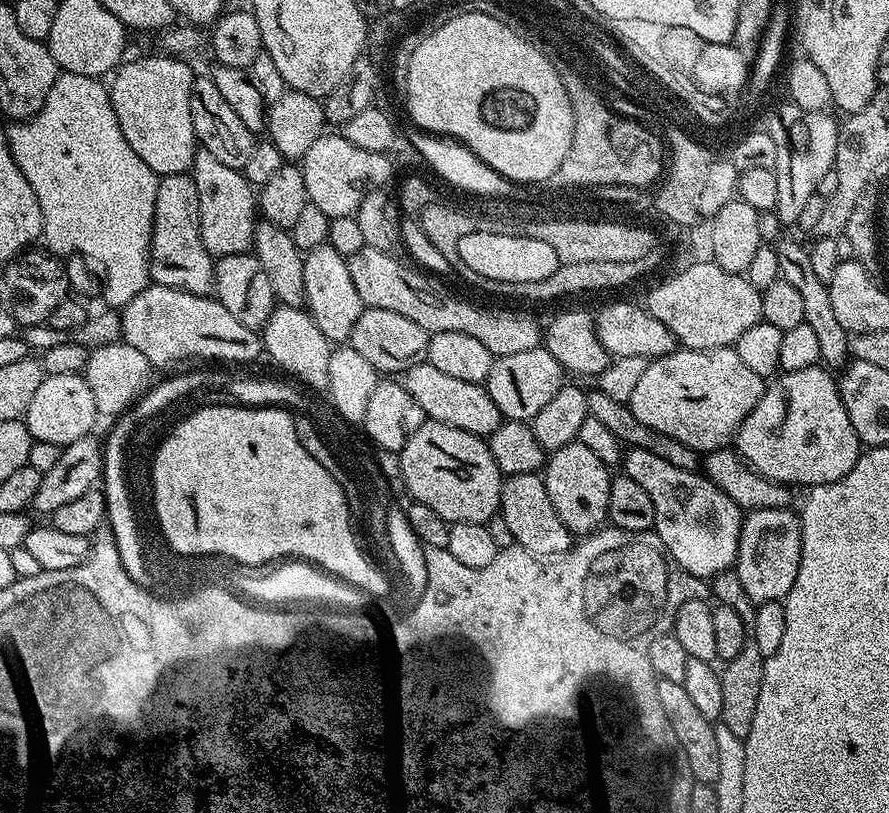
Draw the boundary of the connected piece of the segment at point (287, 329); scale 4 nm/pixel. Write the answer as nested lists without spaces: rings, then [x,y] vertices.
[[[278,306],[270,314],[262,329],[262,348],[278,367],[292,376],[297,376],[312,388],[327,389],[330,378],[330,358],[334,348],[318,330],[314,318],[303,307],[285,308]]]

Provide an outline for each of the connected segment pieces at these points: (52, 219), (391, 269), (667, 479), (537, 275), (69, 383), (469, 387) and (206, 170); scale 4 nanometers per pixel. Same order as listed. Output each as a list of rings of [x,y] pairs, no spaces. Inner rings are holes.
[[[82,74],[57,75],[39,114],[31,120],[13,123],[12,128],[7,129],[8,145],[18,162],[18,170],[22,170],[38,198],[44,215],[42,240],[48,243],[45,244],[47,251],[60,258],[75,254],[93,265],[100,264],[104,271],[104,300],[108,303],[105,305],[112,310],[123,310],[130,298],[142,294],[152,280],[150,246],[154,198],[160,182],[156,172],[130,150],[122,126],[118,126],[118,114],[114,114],[109,89],[100,84],[99,79]]]
[[[365,246],[358,254],[347,257],[350,266],[350,278],[354,282],[354,290],[358,290],[358,298],[362,298],[365,308],[378,310],[395,310],[410,318],[410,322],[418,322],[422,330],[429,334],[434,332],[457,332],[470,334],[470,338],[478,338],[486,350],[494,358],[506,354],[522,354],[522,350],[534,350],[542,344],[542,324],[539,324],[528,312],[511,312],[508,308],[479,308],[460,296],[455,296],[443,279],[413,266],[403,264],[390,252],[374,250]]]
[[[629,447],[623,453],[622,472],[623,475],[634,478],[634,482],[638,482],[638,486],[642,486],[642,490],[646,490],[646,494],[650,494],[650,502],[654,502],[654,518],[656,519],[654,530],[662,538],[664,549],[668,551],[669,557],[676,567],[685,568],[687,572],[695,576],[715,578],[736,564],[742,552],[742,549],[738,546],[738,538],[742,535],[742,522],[744,521],[745,513],[736,505],[734,498],[730,498],[730,494],[726,494],[718,486],[714,486],[714,482],[710,482],[707,476],[701,474],[699,471],[687,472],[686,470],[678,470],[678,466],[670,466],[670,462],[665,462],[664,459],[658,458],[658,454],[650,454],[650,450],[642,450],[641,448]]]
[[[472,230],[458,238],[455,255],[460,256],[459,263],[463,267],[494,282],[542,282],[542,278],[550,278],[550,274],[561,266],[558,254],[554,254],[554,246],[538,242],[538,238],[520,237],[508,230],[490,230],[486,234]]]
[[[81,373],[45,375],[42,386],[34,393],[30,401],[30,410],[26,410],[23,421],[33,441],[54,442],[66,445],[78,438],[89,435],[98,421],[94,406],[94,394],[84,381]]]
[[[427,362],[418,366],[410,366],[410,370],[402,373],[402,383],[406,394],[410,394],[410,398],[414,398],[418,406],[422,406],[428,420],[437,420],[446,426],[466,430],[481,438],[492,436],[494,430],[498,430],[498,426],[502,423],[498,406],[494,398],[490,398],[484,384],[462,382],[459,378],[447,376],[443,370],[438,370]]]
[[[197,147],[196,157],[190,169],[194,186],[198,186],[198,214],[202,230],[202,246],[214,258],[242,254],[253,247],[258,223],[258,196],[248,183],[243,171],[222,166],[210,150]]]

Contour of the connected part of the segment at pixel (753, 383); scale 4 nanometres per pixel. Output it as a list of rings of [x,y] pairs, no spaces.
[[[735,347],[712,348],[708,352],[677,350],[665,356],[655,357],[647,366],[646,374],[638,381],[630,401],[634,418],[650,430],[658,430],[670,438],[678,438],[678,442],[686,442],[686,446],[695,448],[701,454],[723,448],[735,437],[740,423],[758,406],[766,387],[765,377],[754,374],[738,358]]]

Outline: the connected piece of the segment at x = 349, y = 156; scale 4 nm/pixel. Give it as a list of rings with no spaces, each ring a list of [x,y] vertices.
[[[323,134],[306,150],[302,159],[302,171],[306,178],[306,194],[311,204],[318,206],[318,210],[322,210],[322,214],[330,218],[351,216],[356,213],[362,198],[366,198],[368,192],[383,189],[384,183],[392,180],[392,161],[383,152],[362,150],[359,146],[354,146],[354,142],[346,142],[342,134],[336,134],[336,136]]]

